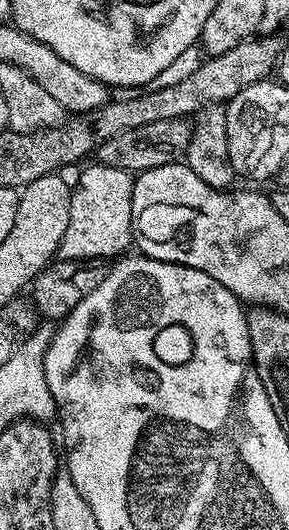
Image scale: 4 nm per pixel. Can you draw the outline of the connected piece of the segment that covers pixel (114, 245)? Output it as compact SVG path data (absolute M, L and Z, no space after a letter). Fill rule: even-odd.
M96 162L88 167L73 183L69 204L68 226L61 237L61 244L55 257L59 261L93 261L105 259L104 256L117 257L133 243L132 194L134 186L133 175L127 171L108 168L107 165Z

